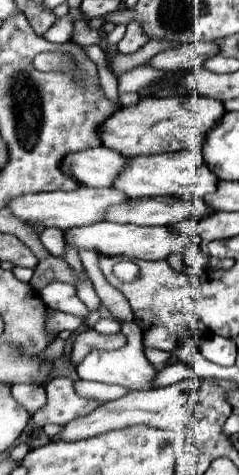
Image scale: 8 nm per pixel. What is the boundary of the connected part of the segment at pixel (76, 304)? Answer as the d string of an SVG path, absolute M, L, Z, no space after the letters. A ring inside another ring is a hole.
M51 282L47 284L41 292L43 302L51 308L51 310L61 310L61 312L69 312L75 316L85 318L89 314L87 306L77 298L77 290L73 284L65 284L65 282Z

